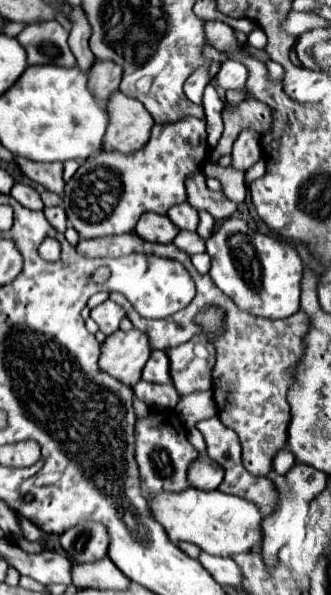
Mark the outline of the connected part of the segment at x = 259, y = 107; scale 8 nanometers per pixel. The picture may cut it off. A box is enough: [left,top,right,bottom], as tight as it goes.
[210,99,271,164]

